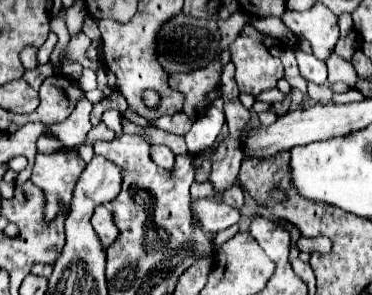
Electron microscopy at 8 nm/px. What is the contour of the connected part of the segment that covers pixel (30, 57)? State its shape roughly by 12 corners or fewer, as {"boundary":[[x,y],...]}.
{"boundary":[[26,47],[20,52],[25,69],[37,67],[36,47]]}

